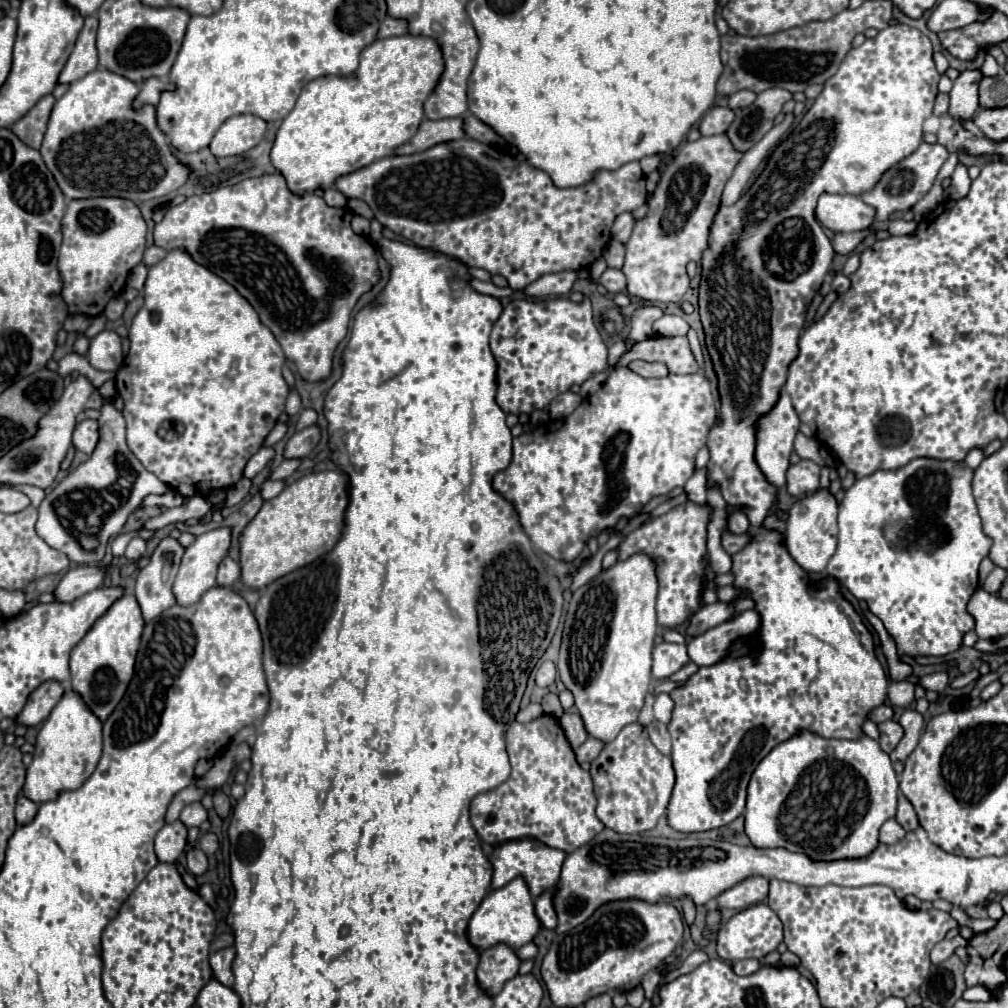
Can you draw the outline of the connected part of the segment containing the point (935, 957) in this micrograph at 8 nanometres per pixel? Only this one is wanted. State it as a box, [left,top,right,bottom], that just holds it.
[930,935,968,965]

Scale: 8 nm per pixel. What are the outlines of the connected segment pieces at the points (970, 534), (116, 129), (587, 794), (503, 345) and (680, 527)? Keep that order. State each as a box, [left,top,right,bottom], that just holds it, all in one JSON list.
[[826,457,992,655],[40,67,186,203],[470,713,604,853],[490,297,610,415],[620,503,708,629]]

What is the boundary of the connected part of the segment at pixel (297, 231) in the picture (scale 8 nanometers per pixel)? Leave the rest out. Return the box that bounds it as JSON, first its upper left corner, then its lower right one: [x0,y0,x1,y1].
[154,173,380,381]

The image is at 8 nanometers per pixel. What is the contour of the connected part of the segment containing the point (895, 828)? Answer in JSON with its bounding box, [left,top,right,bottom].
[880,821,906,845]

